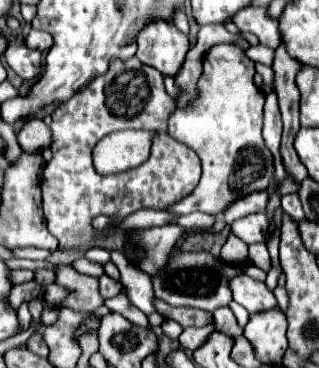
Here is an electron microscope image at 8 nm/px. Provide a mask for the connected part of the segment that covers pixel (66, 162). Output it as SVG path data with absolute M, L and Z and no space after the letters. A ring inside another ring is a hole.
M130 58L128 62L112 62L108 74L94 78L86 90L52 112L50 150L54 156L44 168L42 202L48 230L60 240L60 250L86 252L90 248L104 248L126 254L126 244L134 232L120 230L126 216L142 208L168 210L196 188L200 180L198 154L168 134L168 118L174 110L176 104L164 88L162 74L138 58ZM128 128L154 132L150 157L138 170L100 176L92 166L92 148L106 134ZM100 214L108 216L110 224L104 230L94 230L92 220Z

